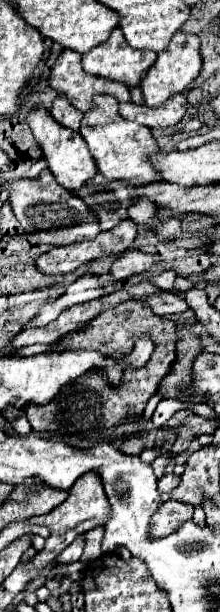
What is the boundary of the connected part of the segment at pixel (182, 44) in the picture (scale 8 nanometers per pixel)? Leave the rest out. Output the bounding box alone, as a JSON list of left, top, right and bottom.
[142,31,202,107]

